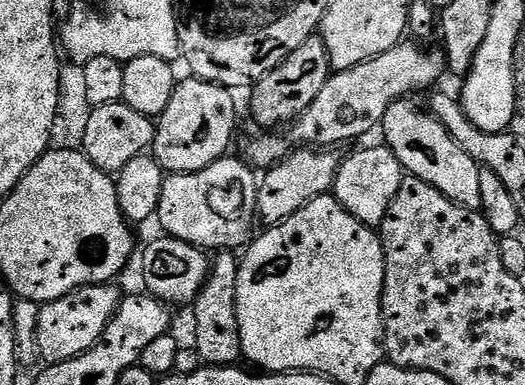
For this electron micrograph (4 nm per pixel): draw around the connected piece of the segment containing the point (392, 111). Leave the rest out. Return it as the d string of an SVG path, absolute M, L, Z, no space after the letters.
M403 98L388 106L380 125L380 133L386 139L383 140L385 147L396 154L409 175L428 182L428 186L440 190L444 198L456 202L462 208L481 209L480 165L456 143L452 134L448 134L445 126L429 110L412 101Z

